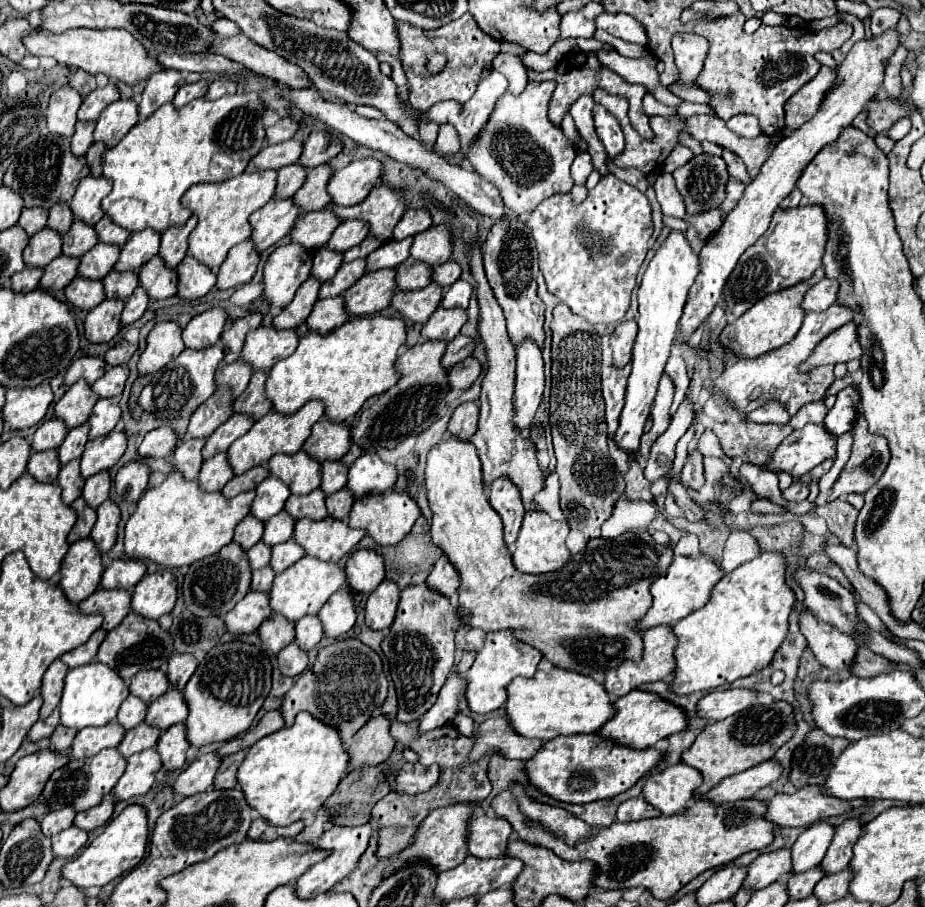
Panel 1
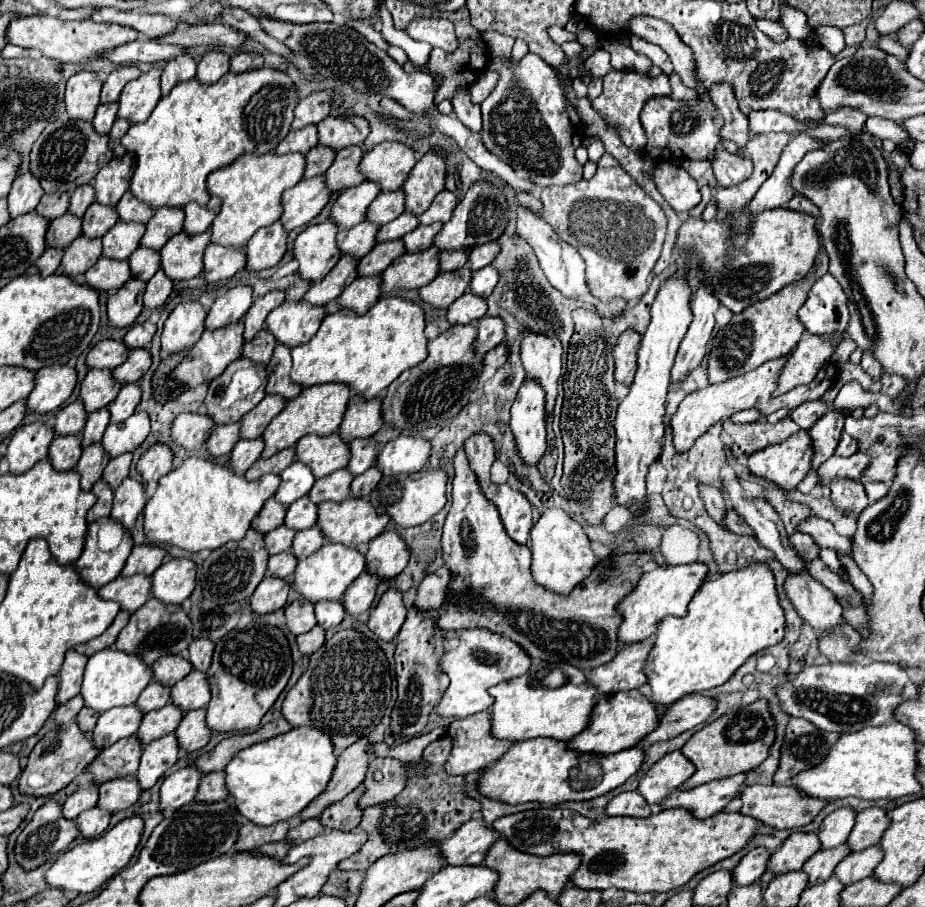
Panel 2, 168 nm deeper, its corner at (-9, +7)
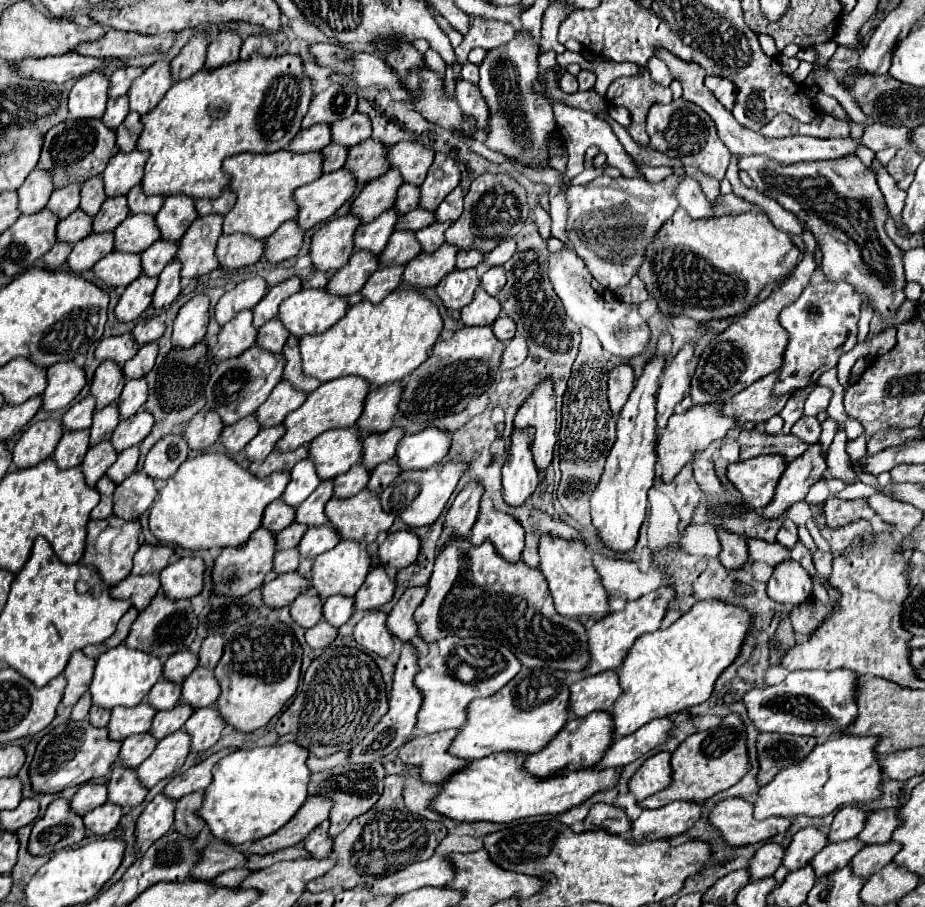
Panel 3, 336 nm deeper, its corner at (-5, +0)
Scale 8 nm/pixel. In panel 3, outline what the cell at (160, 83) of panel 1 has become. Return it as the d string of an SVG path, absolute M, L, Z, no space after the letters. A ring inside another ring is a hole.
M196 34L180 50L180 54L170 62L172 80L180 82L180 80L186 80L186 78L194 76L198 70L202 70L204 60L206 60L206 48L208 48L208 40L204 38L204 34Z

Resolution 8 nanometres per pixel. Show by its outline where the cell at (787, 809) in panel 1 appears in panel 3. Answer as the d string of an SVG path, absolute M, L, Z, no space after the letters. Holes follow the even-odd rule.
M726 798L716 804L710 812L710 822L724 834L726 842L732 846L754 844L770 840L790 828L792 820L782 816L770 816L766 820L756 820L752 816L754 804L744 798Z

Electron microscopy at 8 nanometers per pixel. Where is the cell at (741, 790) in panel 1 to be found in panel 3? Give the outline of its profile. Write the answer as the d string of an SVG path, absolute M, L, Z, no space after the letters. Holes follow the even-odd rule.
M678 800L670 802L662 808L646 808L632 826L632 840L640 840L644 836L678 836L686 834L702 816L702 806L698 802Z

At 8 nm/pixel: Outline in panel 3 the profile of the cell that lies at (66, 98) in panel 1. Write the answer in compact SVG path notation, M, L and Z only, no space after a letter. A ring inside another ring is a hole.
M96 70L76 80L68 96L70 118L102 118L106 108L108 78Z

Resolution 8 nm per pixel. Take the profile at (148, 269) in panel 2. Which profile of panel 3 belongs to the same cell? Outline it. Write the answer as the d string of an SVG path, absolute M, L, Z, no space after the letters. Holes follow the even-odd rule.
M156 240L148 250L140 254L142 258L142 274L158 276L162 268L174 258L176 244L164 244L164 240Z

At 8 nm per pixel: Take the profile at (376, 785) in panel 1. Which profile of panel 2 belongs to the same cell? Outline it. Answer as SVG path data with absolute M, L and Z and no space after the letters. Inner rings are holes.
M362 785L356 787L352 793L348 793L342 801L326 807L326 811L320 815L320 823L326 829L340 829L340 831L352 831L362 817L362 809L358 809L358 797L364 793Z

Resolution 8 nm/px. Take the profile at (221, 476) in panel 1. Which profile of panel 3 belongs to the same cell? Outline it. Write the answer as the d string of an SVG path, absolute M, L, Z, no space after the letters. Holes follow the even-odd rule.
M272 426L272 428L262 428L244 448L244 454L250 462L262 462L276 446L276 440L284 434L284 426Z

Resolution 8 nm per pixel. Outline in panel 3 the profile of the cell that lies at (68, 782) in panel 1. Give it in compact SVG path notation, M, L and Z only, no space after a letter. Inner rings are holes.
M146 732L146 734L134 734L134 736L128 736L124 742L122 742L122 748L120 748L120 764L126 766L126 768L136 768L142 760L146 760L152 750L156 748L156 740Z

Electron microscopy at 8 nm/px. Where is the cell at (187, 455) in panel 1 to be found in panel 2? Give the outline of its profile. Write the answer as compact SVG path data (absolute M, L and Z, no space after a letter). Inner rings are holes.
M240 423L216 425L210 433L210 439L206 441L206 447L212 457L220 457L220 455L230 453L236 441L240 441Z

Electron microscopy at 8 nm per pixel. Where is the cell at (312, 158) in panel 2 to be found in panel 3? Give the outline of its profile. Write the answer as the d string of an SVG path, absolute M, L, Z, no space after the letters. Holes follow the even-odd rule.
M328 144L328 148L324 148L320 154L322 154L322 170L324 172L334 172L338 168L344 166L344 160L346 160L346 152L348 148L340 146L340 144Z

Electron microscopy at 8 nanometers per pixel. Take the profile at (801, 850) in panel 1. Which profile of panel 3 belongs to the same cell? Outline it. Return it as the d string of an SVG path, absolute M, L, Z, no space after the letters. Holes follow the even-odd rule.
M844 806L834 816L834 822L828 832L828 842L842 842L856 838L858 832L864 828L866 812L858 806Z

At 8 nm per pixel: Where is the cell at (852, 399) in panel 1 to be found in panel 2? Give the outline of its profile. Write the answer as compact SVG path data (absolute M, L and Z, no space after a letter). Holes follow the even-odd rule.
M828 411L820 421L810 429L810 439L812 439L812 469L818 469L828 457L834 455L836 445L840 441L840 433L844 429L844 417L840 411Z

